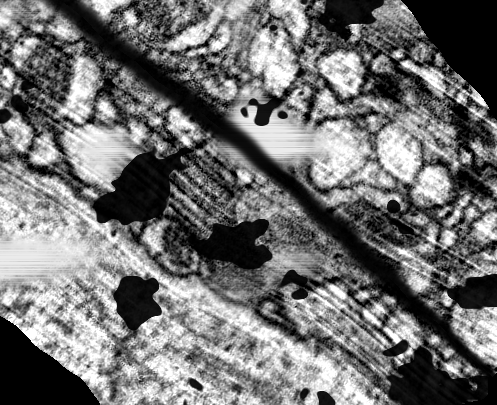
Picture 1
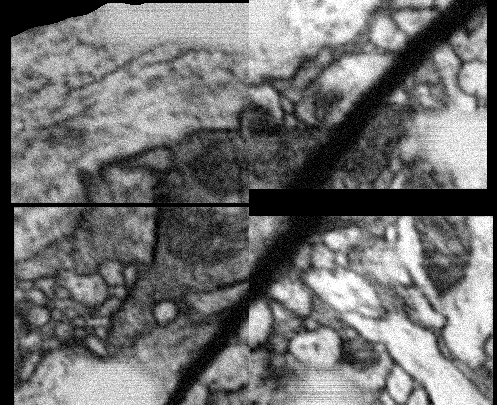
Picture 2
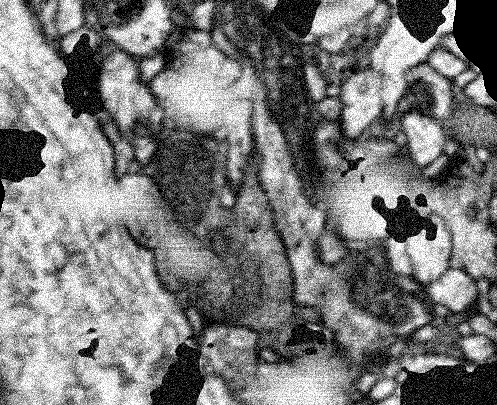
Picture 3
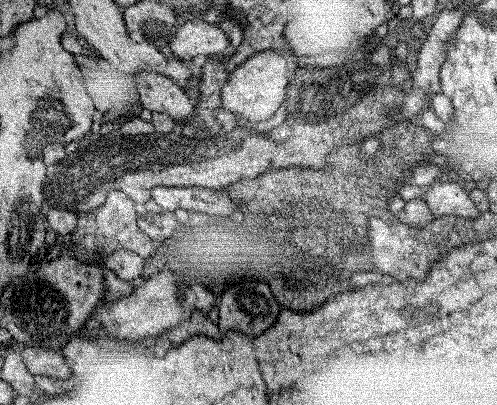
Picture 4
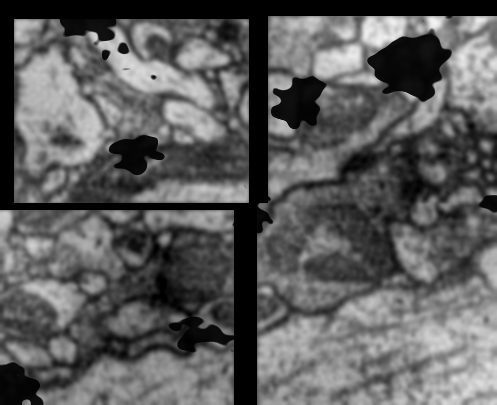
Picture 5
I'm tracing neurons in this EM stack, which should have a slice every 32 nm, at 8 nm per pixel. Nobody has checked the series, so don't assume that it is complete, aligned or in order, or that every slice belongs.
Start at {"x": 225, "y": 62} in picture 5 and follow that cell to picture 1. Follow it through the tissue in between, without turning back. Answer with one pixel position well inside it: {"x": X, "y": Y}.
{"x": 345, "y": 72}

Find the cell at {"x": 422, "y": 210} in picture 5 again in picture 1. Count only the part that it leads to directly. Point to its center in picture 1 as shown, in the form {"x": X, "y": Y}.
{"x": 373, "y": 316}

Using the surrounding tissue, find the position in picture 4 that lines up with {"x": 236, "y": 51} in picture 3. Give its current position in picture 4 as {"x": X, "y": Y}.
{"x": 100, "y": 192}

